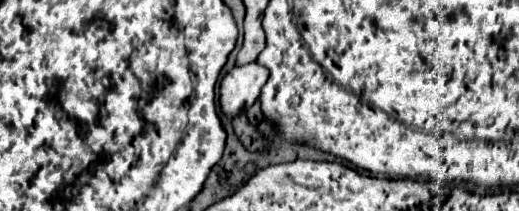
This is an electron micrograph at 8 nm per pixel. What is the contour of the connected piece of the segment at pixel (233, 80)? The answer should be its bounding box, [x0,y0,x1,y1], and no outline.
[220,61,268,115]

